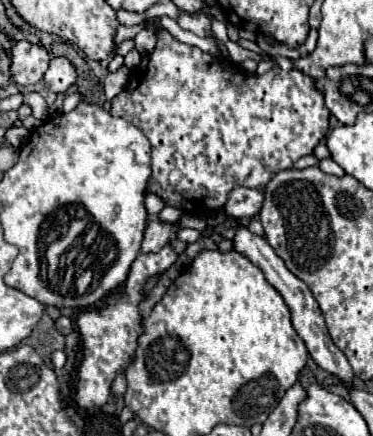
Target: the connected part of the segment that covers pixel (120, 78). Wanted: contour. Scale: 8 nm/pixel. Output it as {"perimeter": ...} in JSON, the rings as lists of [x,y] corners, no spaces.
{"perimeter":[[[121,67],[115,73],[109,73],[107,79],[105,79],[105,95],[107,95],[107,99],[113,99],[115,95],[119,95],[125,89],[127,81],[129,81],[129,69],[127,67]]]}

